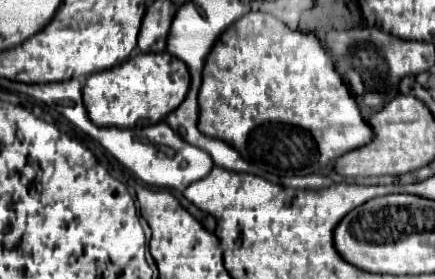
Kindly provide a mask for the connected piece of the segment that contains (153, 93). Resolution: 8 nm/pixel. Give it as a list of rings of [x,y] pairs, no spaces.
[[[160,52],[160,54],[138,54],[134,58],[128,58],[120,66],[92,74],[86,80],[82,94],[88,116],[96,126],[136,128],[136,126],[152,126],[164,120],[172,110],[176,110],[182,104],[188,88],[190,88],[188,66],[180,58],[168,52]]]

